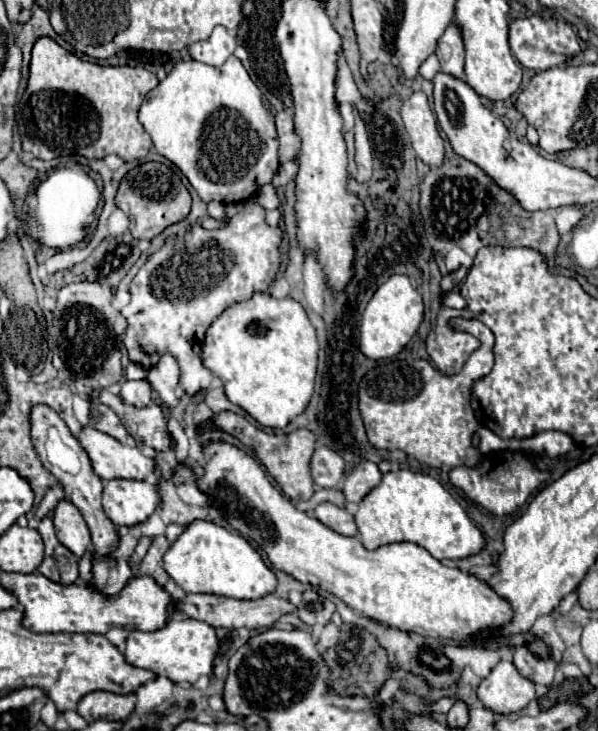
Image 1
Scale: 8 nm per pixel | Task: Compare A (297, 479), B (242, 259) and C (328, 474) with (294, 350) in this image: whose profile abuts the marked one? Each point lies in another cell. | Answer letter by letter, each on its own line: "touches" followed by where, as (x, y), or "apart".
A: touches (263, 428)
B: touches (231, 304)
C: apart

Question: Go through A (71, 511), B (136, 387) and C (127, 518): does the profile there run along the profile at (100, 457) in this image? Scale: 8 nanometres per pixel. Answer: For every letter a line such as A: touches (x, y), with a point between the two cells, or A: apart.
A: apart
B: apart
C: touches (124, 478)

